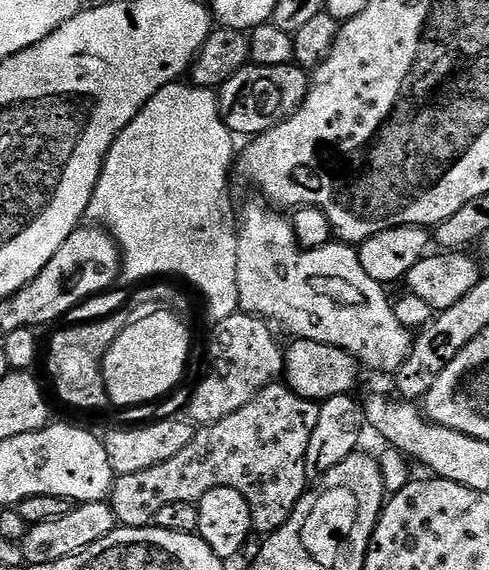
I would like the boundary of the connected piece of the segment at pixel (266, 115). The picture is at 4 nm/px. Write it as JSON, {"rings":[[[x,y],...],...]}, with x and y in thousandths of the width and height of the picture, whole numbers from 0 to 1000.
{"rings":[[[507,111],[446,158],[448,198],[474,235],[499,233],[499,242],[511,244],[599,204],[626,174],[630,154],[630,123],[601,111],[566,118]]]}

